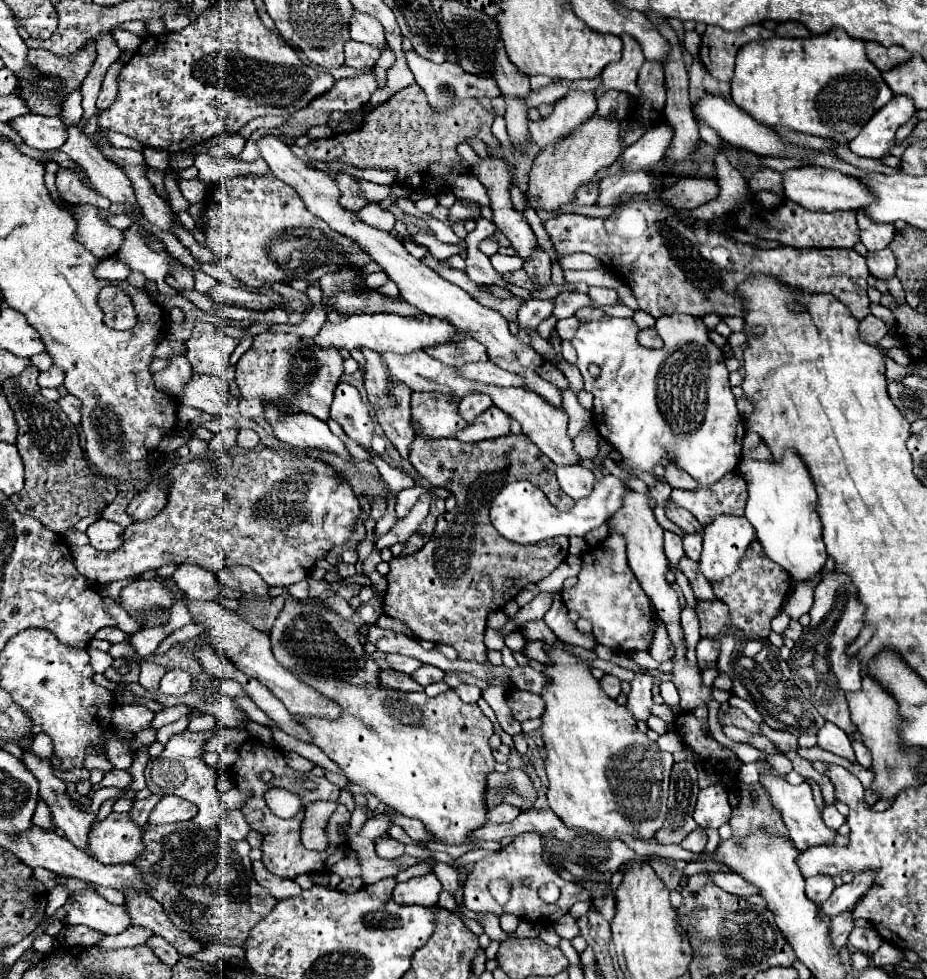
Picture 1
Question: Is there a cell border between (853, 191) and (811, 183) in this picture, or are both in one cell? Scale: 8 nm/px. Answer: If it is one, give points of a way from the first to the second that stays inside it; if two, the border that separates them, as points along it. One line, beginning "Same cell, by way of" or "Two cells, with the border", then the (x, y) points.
Same cell, by way of (832, 186)

